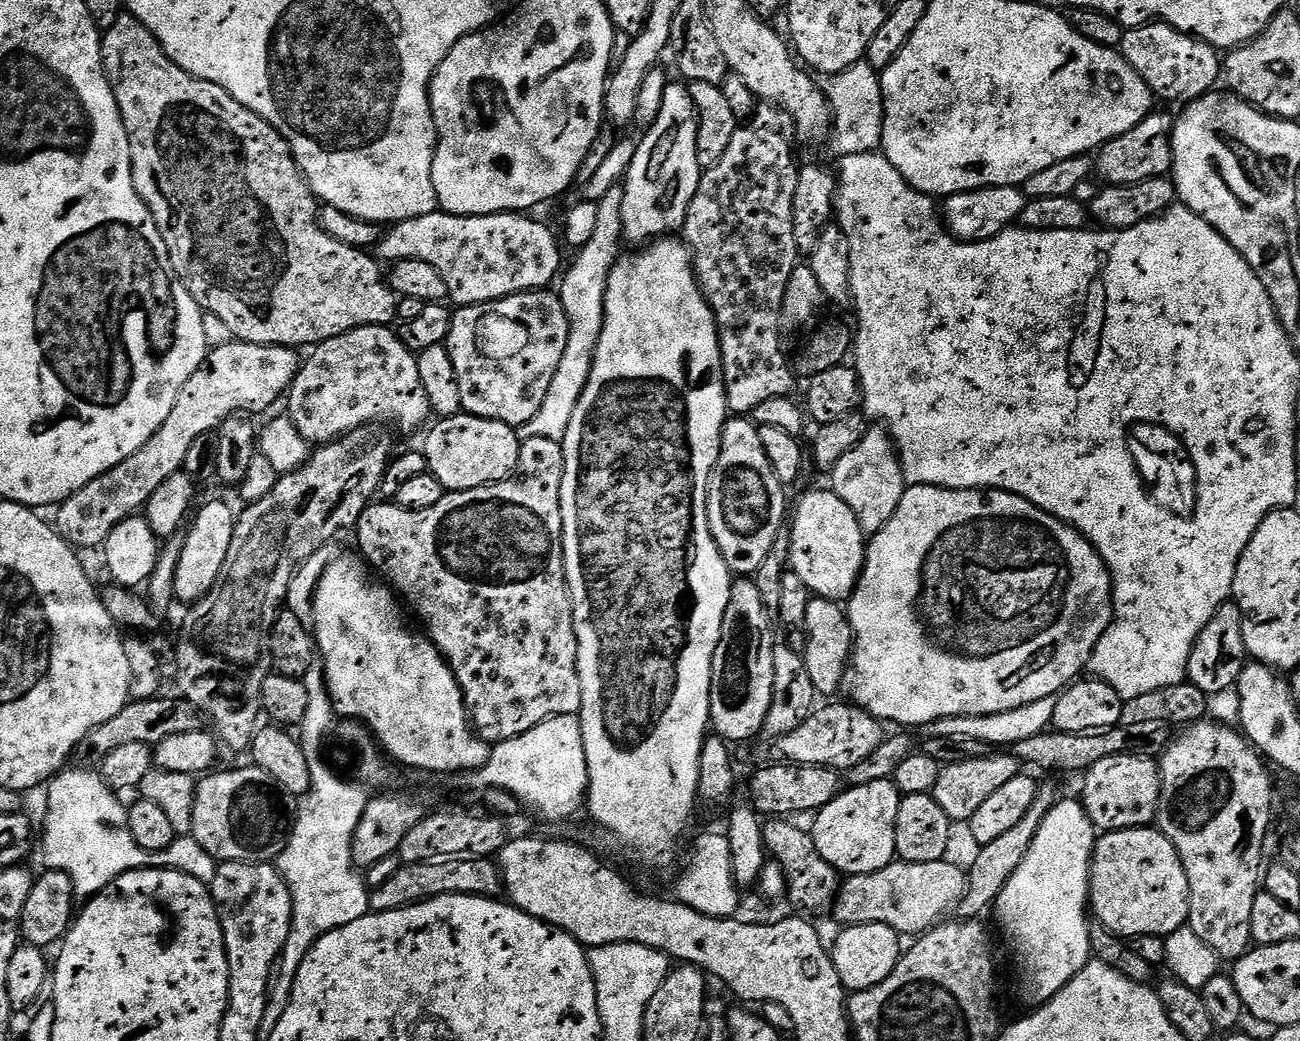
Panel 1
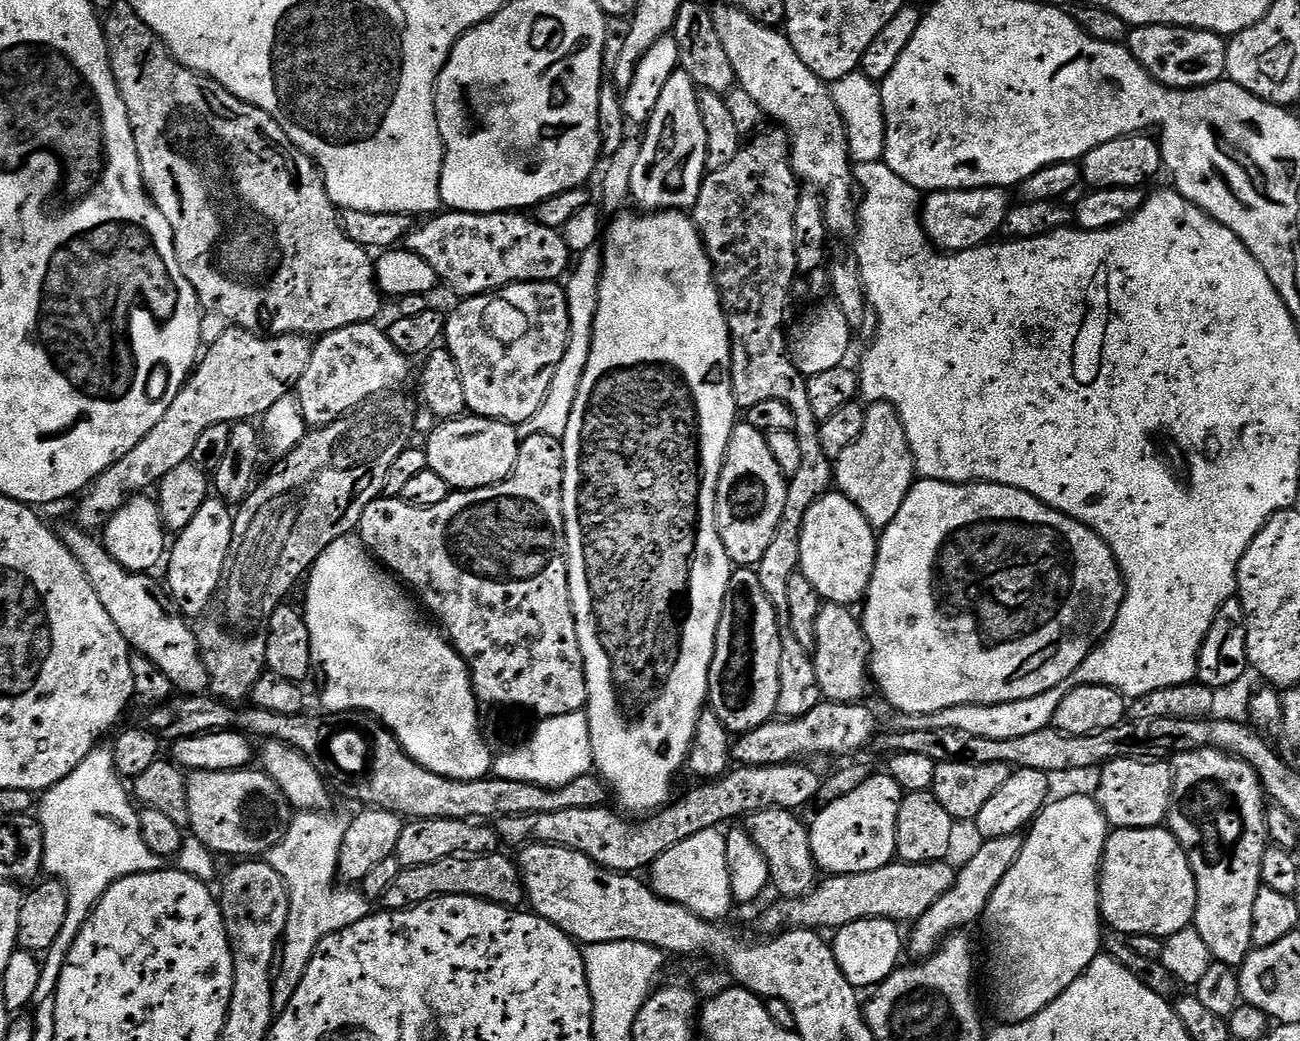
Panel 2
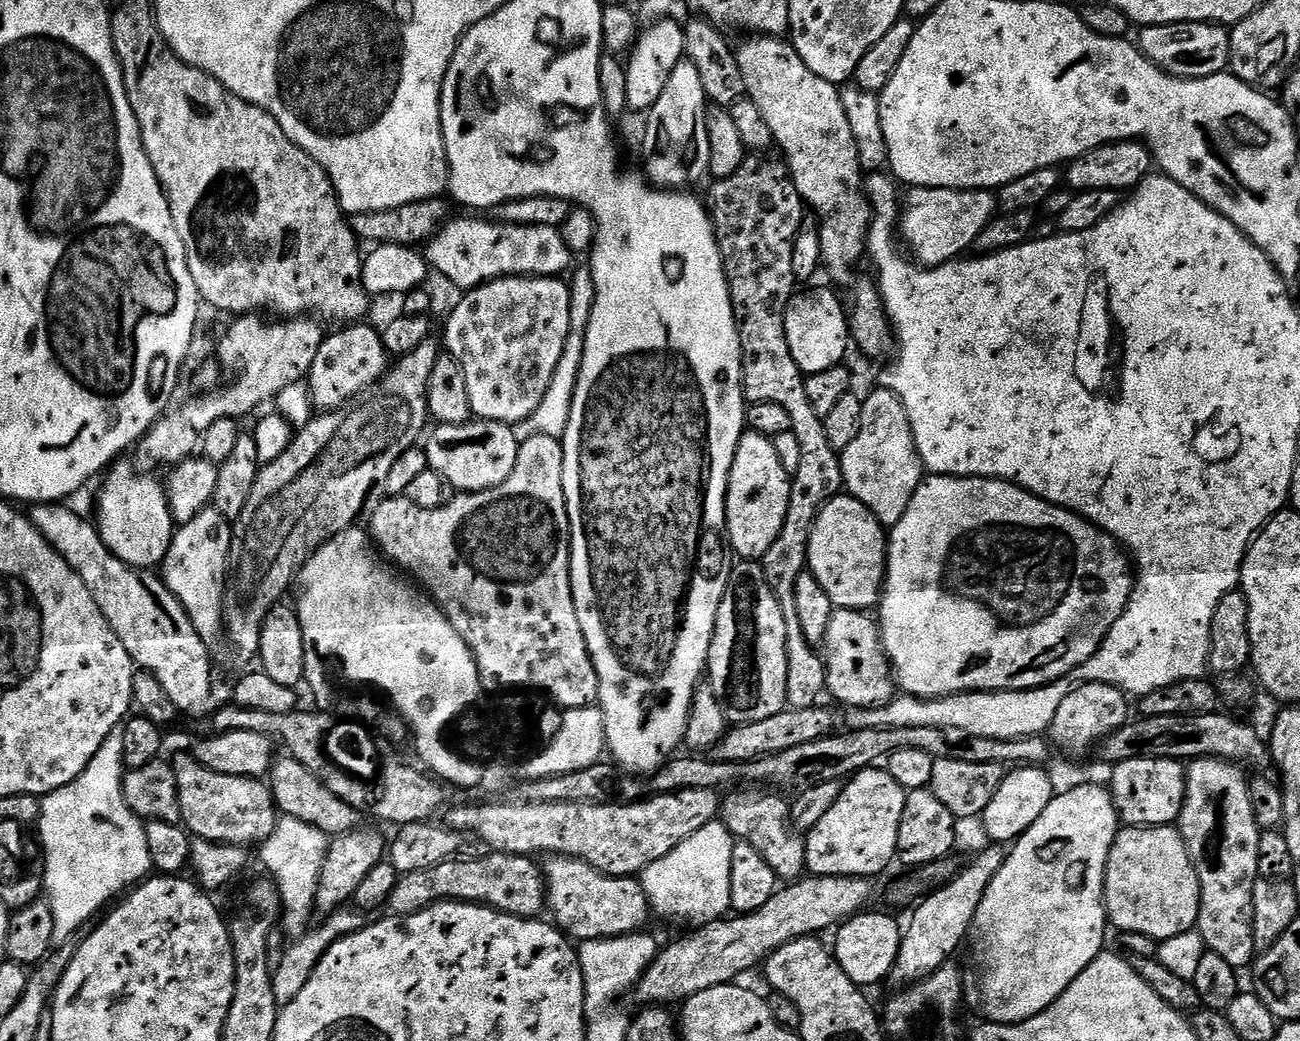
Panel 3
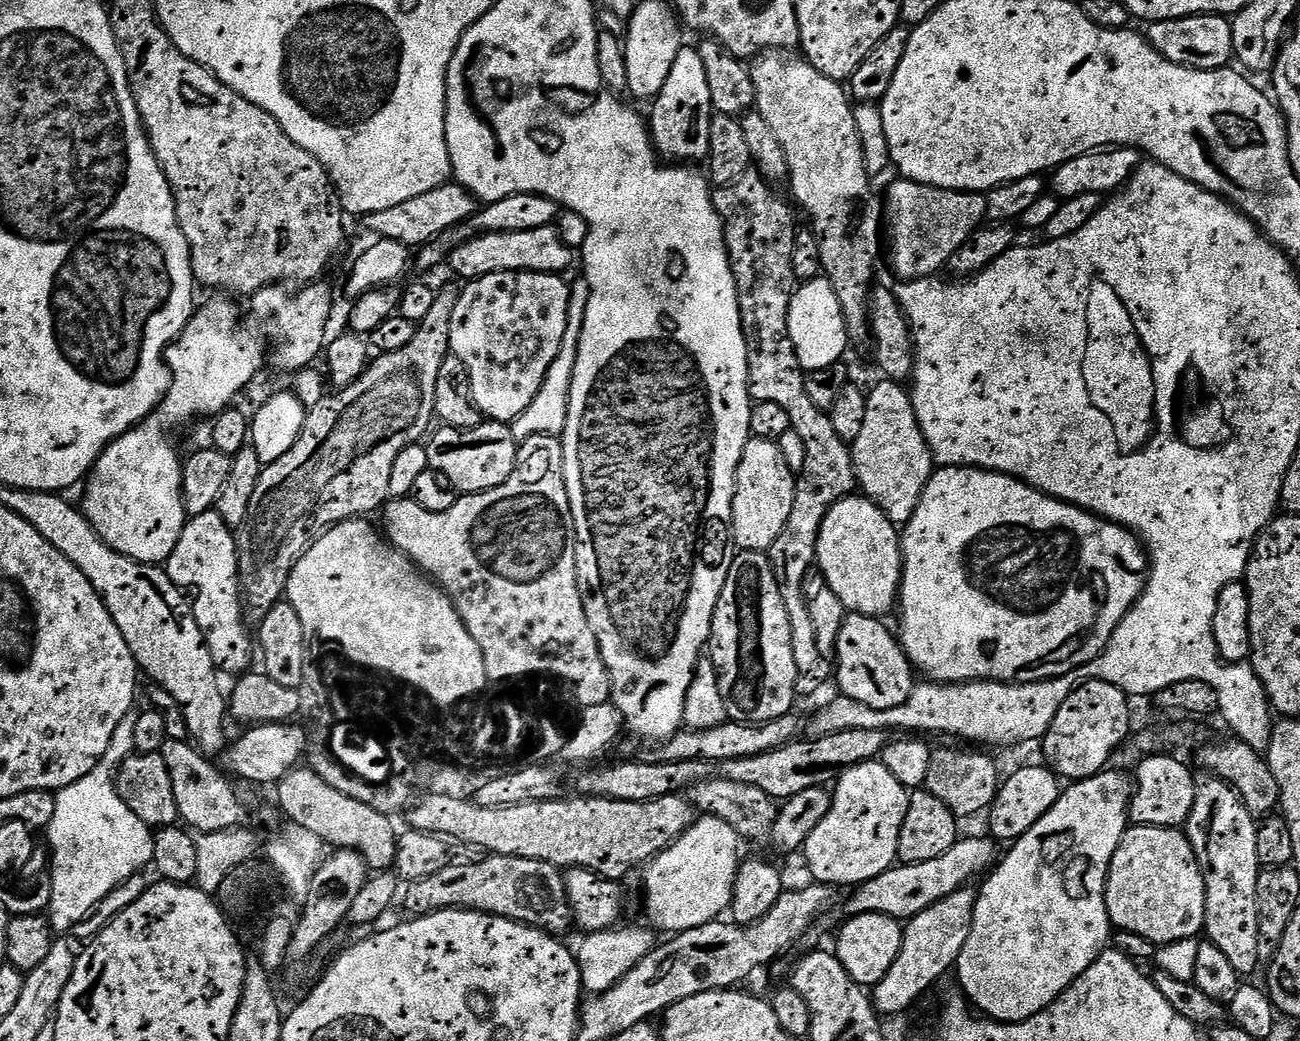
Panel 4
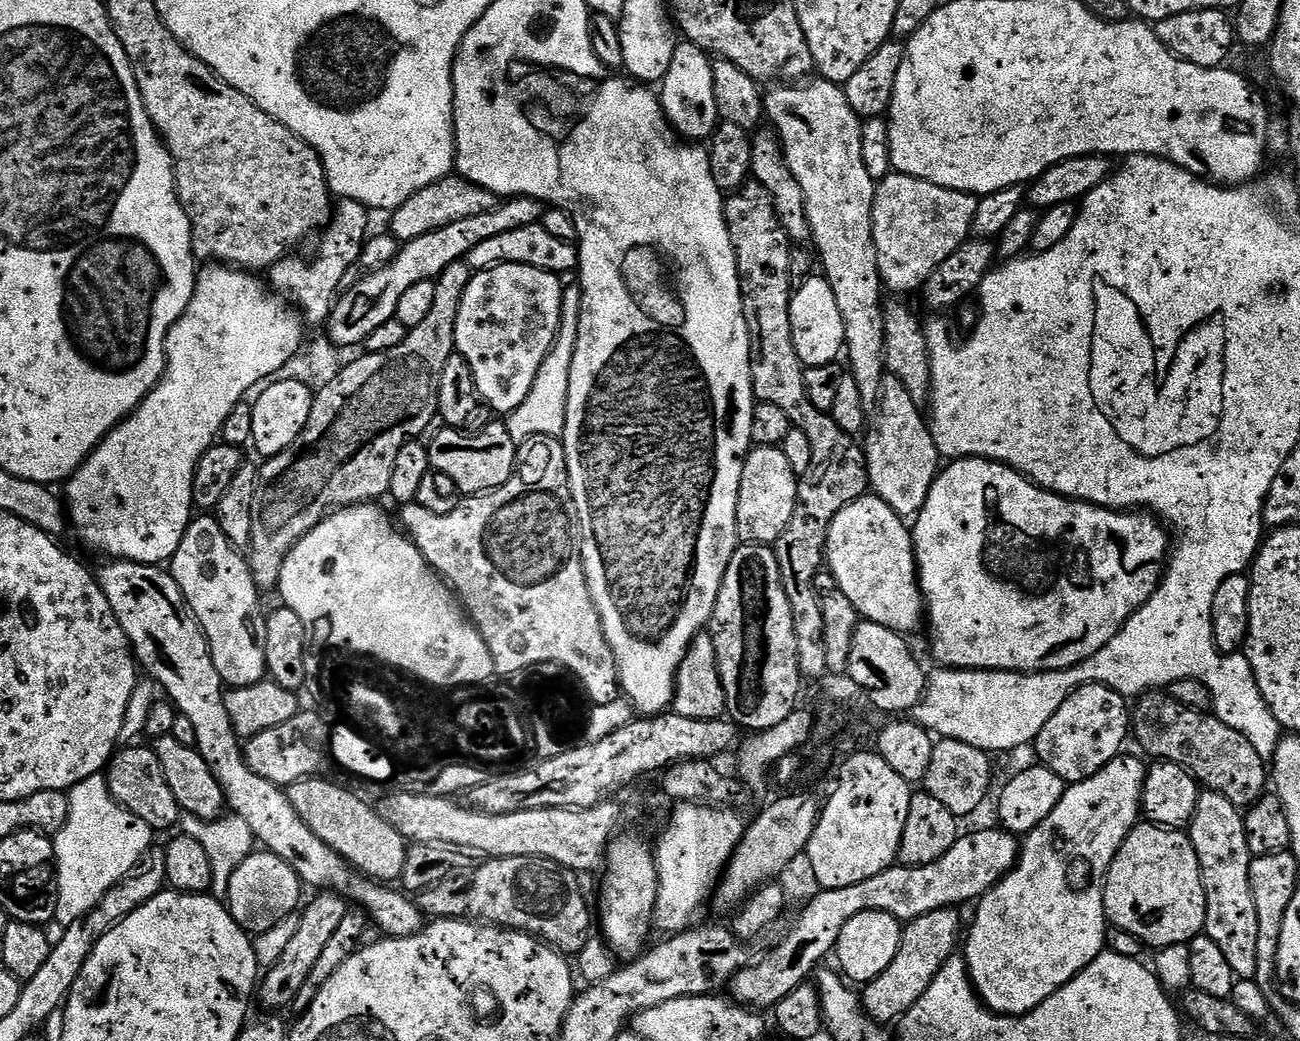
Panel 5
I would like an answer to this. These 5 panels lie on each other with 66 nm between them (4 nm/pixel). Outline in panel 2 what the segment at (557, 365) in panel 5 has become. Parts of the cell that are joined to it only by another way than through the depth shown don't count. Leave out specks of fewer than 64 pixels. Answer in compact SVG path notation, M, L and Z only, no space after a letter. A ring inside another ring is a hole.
M599 247L579 253L571 265L573 274L568 285L563 287L568 299L568 345L558 370L554 370L554 382L546 390L542 406L526 422L515 425L518 439L525 440L534 434L546 434L550 438L563 441L566 426L570 426L570 410L574 410L574 398L578 398L578 386L582 386L582 374L586 374L586 362L590 362L590 346L594 334L594 318L598 314L598 294L600 293L600 275L604 269L604 258Z

